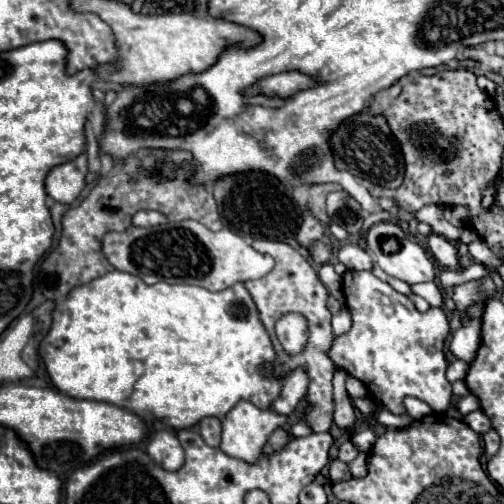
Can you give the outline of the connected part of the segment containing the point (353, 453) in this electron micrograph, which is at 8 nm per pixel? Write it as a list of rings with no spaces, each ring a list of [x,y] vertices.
[[[350,442],[350,444],[342,444],[342,446],[340,446],[340,452],[338,452],[338,458],[340,458],[342,462],[350,464],[350,462],[358,456],[358,452],[360,452],[360,450],[358,450],[352,442]]]

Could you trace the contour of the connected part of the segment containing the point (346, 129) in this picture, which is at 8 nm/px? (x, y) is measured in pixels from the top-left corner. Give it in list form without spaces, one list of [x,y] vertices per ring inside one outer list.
[[[362,110],[360,114],[346,118],[332,134],[330,146],[334,154],[334,166],[338,170],[346,170],[358,178],[370,180],[382,188],[398,188],[404,180],[404,154],[398,140],[392,136],[392,130],[382,114],[368,114]]]

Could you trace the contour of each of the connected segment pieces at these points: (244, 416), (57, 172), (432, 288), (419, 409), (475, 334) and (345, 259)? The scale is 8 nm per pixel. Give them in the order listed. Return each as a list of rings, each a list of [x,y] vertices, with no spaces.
[[[242,400],[228,412],[222,422],[220,450],[232,458],[254,464],[262,456],[262,448],[270,434],[284,426],[290,418],[274,410],[258,410]]]
[[[80,154],[76,160],[68,164],[56,166],[46,178],[48,196],[60,204],[72,204],[86,186],[84,180],[86,172],[88,172],[86,154]]]
[[[434,282],[414,284],[412,290],[414,290],[414,294],[422,296],[430,306],[442,306],[442,302],[444,302],[444,298],[442,298],[442,290],[440,290]]]
[[[408,398],[408,400],[404,400],[404,404],[406,404],[408,414],[410,414],[414,420],[420,420],[420,418],[432,414],[432,408],[430,408],[426,402],[418,400],[418,398]]]
[[[484,302],[476,304],[476,306],[472,306],[468,310],[470,312],[468,324],[464,324],[464,328],[458,330],[452,336],[452,342],[450,342],[450,352],[458,360],[464,360],[468,364],[474,360],[476,348],[480,344],[480,316],[482,316],[482,308],[484,308]]]
[[[344,244],[338,252],[338,260],[348,270],[366,270],[366,250],[356,244]]]

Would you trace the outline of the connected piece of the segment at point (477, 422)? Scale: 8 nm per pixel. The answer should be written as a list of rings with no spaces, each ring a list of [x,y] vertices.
[[[474,410],[474,412],[466,414],[466,416],[464,416],[464,422],[466,422],[476,434],[484,434],[484,432],[490,430],[490,420],[488,420],[488,416],[484,416],[482,410]]]

